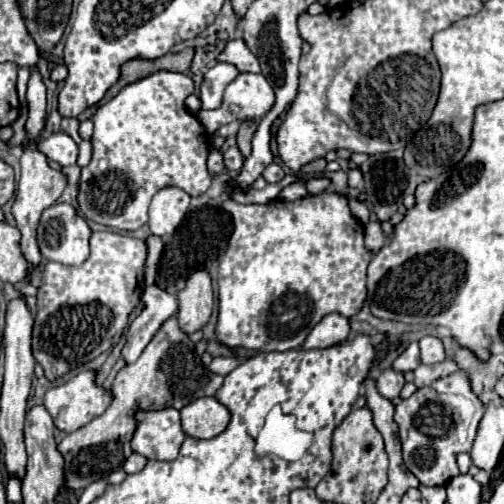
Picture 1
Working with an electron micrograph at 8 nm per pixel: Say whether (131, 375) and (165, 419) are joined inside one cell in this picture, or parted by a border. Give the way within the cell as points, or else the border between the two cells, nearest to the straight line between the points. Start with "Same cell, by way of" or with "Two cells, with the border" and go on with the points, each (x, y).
Two cells, with the border (132, 441), (136, 428), (139, 427), (138, 414), (140, 412), (160, 411), (167, 408), (175, 408), (177, 411), (181, 411)

